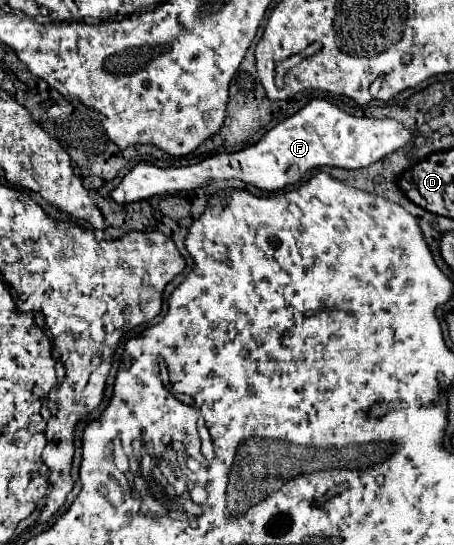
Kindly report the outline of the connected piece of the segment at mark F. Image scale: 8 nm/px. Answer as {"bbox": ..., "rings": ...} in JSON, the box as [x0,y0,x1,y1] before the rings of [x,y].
{"bbox":[110,100,412,204],"rings":[[[310,100],[300,112],[268,130],[260,142],[244,150],[208,156],[198,164],[184,168],[156,168],[142,162],[122,178],[122,182],[110,192],[110,198],[118,204],[126,204],[146,200],[150,196],[192,192],[208,186],[212,180],[242,180],[244,184],[252,184],[262,192],[276,192],[284,186],[296,184],[312,168],[366,168],[368,164],[382,160],[390,152],[396,152],[396,148],[408,144],[408,138],[412,138],[412,132],[396,120],[356,118],[326,100]]]}

